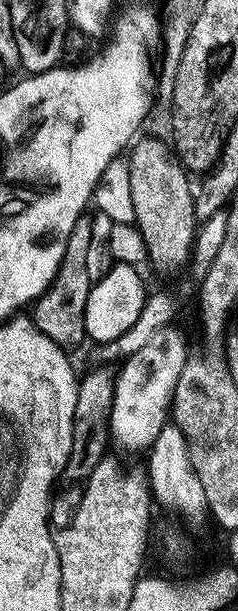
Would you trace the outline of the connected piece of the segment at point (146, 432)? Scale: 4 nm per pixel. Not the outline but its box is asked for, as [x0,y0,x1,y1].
[110,327,191,453]

